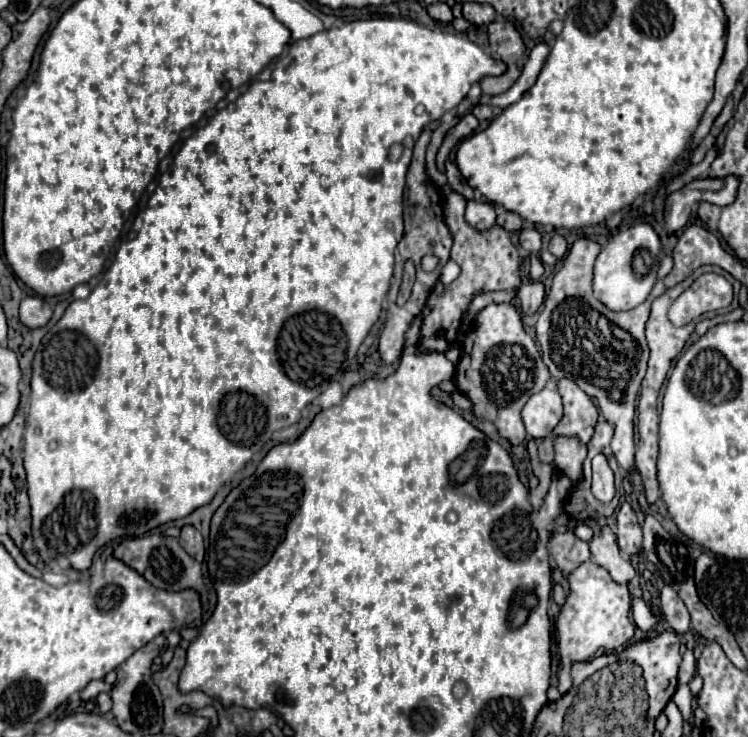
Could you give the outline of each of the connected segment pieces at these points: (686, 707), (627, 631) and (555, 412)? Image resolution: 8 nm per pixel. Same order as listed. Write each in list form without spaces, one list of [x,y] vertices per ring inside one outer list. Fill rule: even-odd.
[[[679,684],[676,693],[672,697],[672,700],[677,705],[680,710],[684,721],[689,721],[693,715],[691,703],[693,699],[693,695],[690,691],[689,685],[681,685]]]
[[[581,562],[575,570],[567,574],[569,594],[561,606],[557,618],[557,638],[561,654],[561,672],[559,672],[559,692],[565,694],[571,688],[571,664],[587,662],[599,650],[619,650],[627,646],[635,634],[635,624],[631,618],[631,596],[627,586],[621,586],[611,580],[609,572],[595,562]]]
[[[543,388],[533,394],[521,410],[521,418],[527,430],[527,436],[539,440],[553,432],[557,420],[561,420],[561,396],[553,388]]]

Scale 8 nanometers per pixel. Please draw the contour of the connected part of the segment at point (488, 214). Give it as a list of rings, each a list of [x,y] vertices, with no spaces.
[[[467,202],[467,212],[465,212],[465,220],[471,228],[475,228],[477,232],[489,230],[495,224],[495,206],[489,202]]]

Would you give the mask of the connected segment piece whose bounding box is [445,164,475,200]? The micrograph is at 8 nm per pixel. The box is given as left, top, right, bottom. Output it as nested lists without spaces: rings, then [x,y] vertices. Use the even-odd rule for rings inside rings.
[[[447,164],[445,176],[447,176],[447,184],[451,186],[453,192],[459,192],[465,200],[473,200],[475,198],[475,192],[469,188],[469,184],[465,182],[465,178],[461,176],[461,172],[457,170],[455,164]]]

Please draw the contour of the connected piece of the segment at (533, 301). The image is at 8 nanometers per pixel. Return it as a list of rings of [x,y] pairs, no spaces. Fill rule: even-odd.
[[[527,282],[519,288],[519,302],[521,302],[521,312],[523,314],[535,314],[539,306],[543,304],[545,298],[545,288],[541,282]]]

